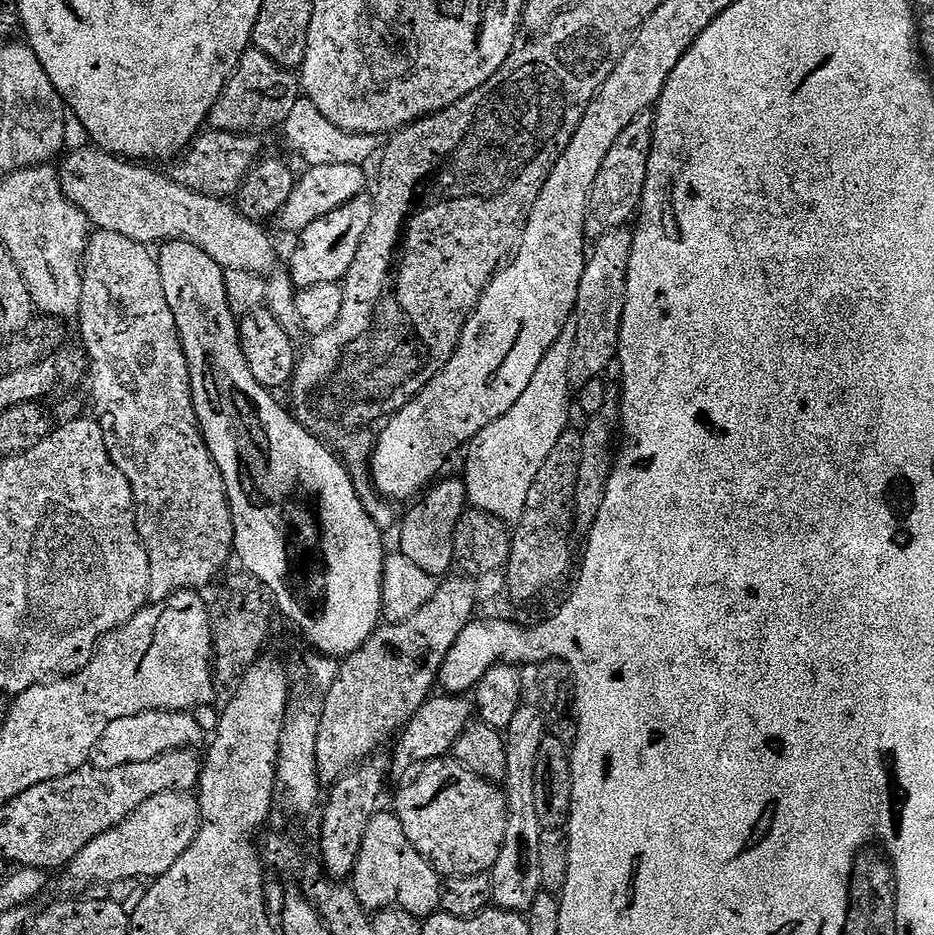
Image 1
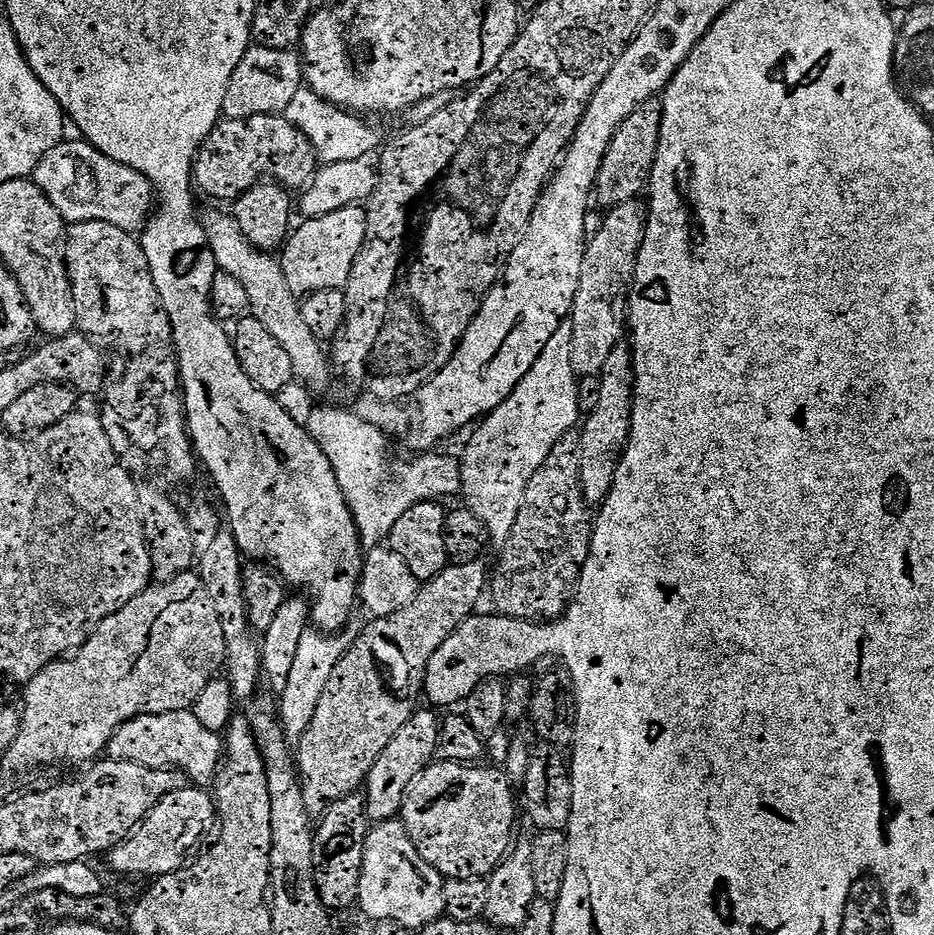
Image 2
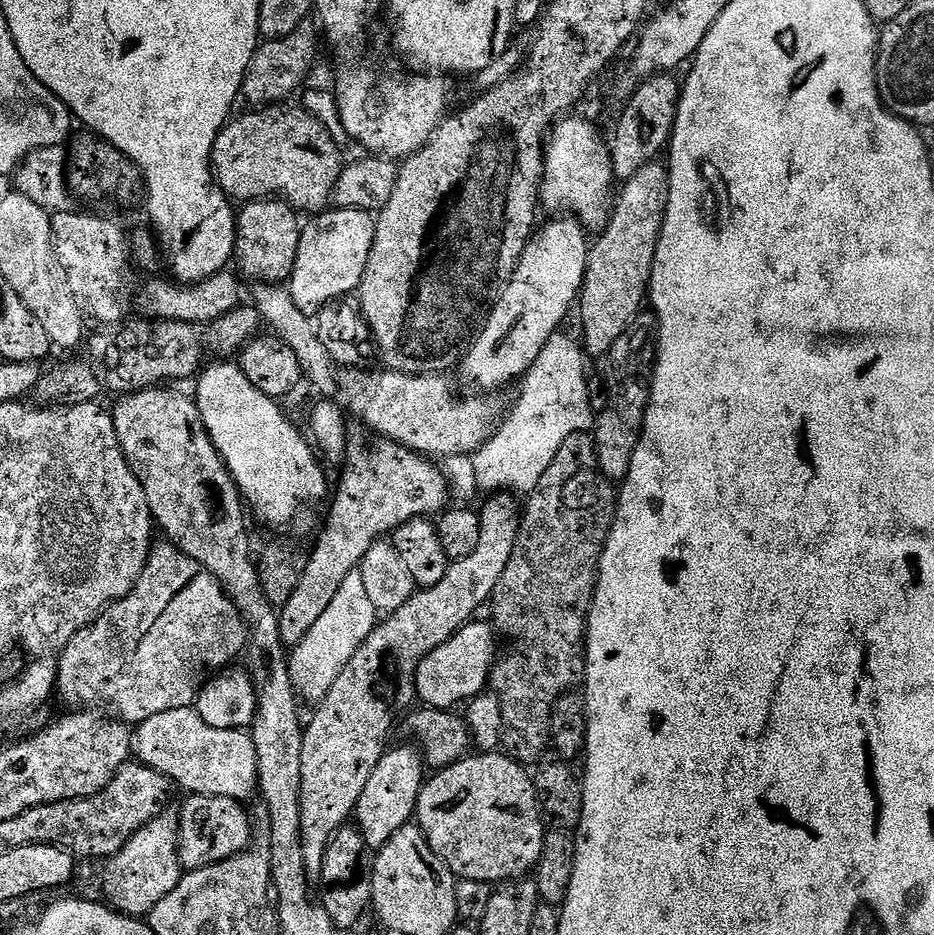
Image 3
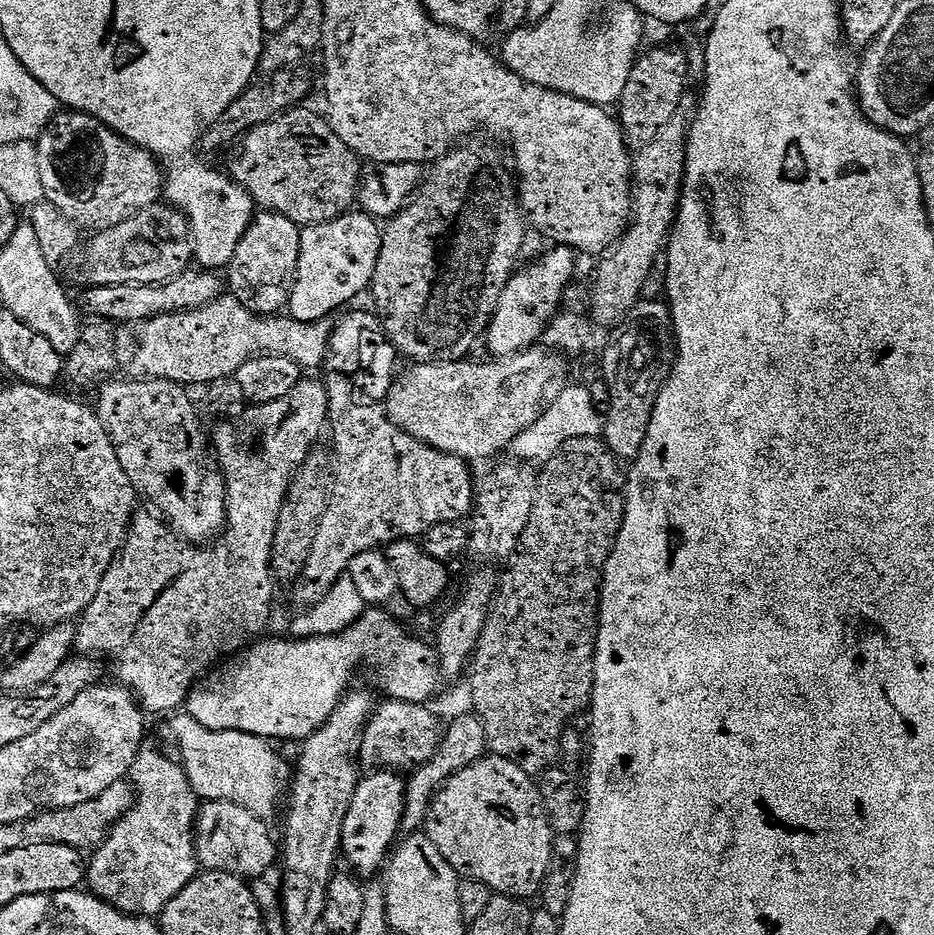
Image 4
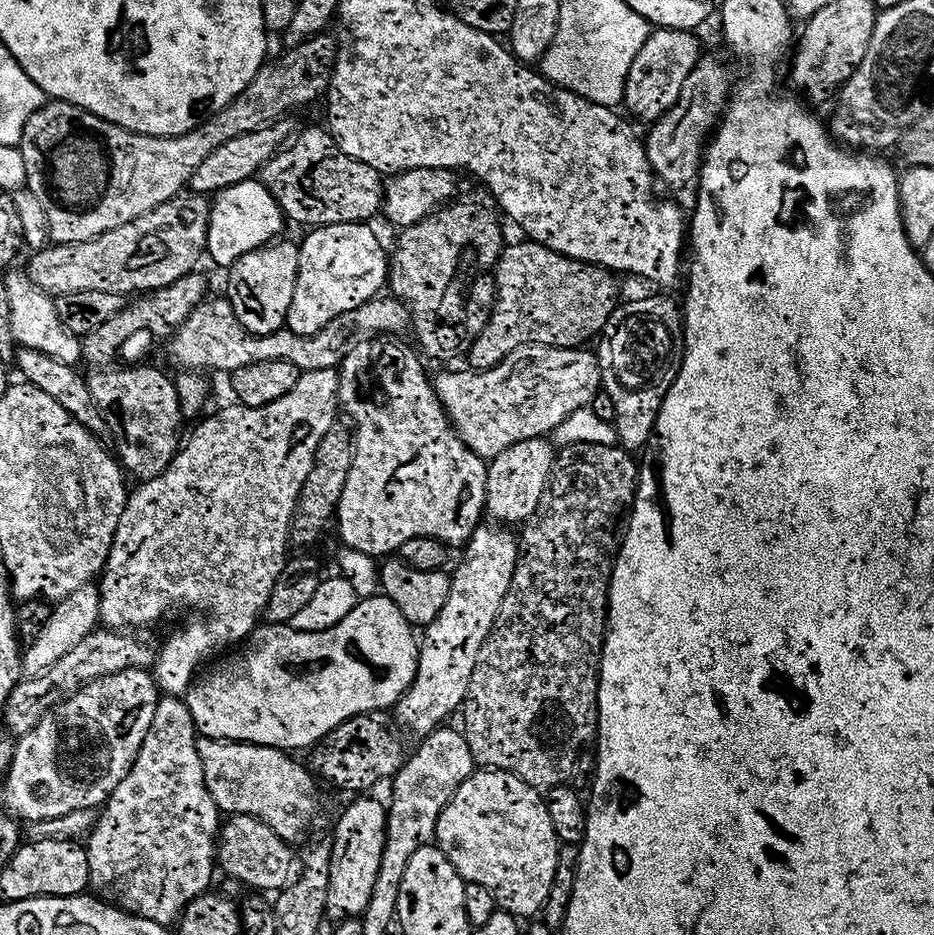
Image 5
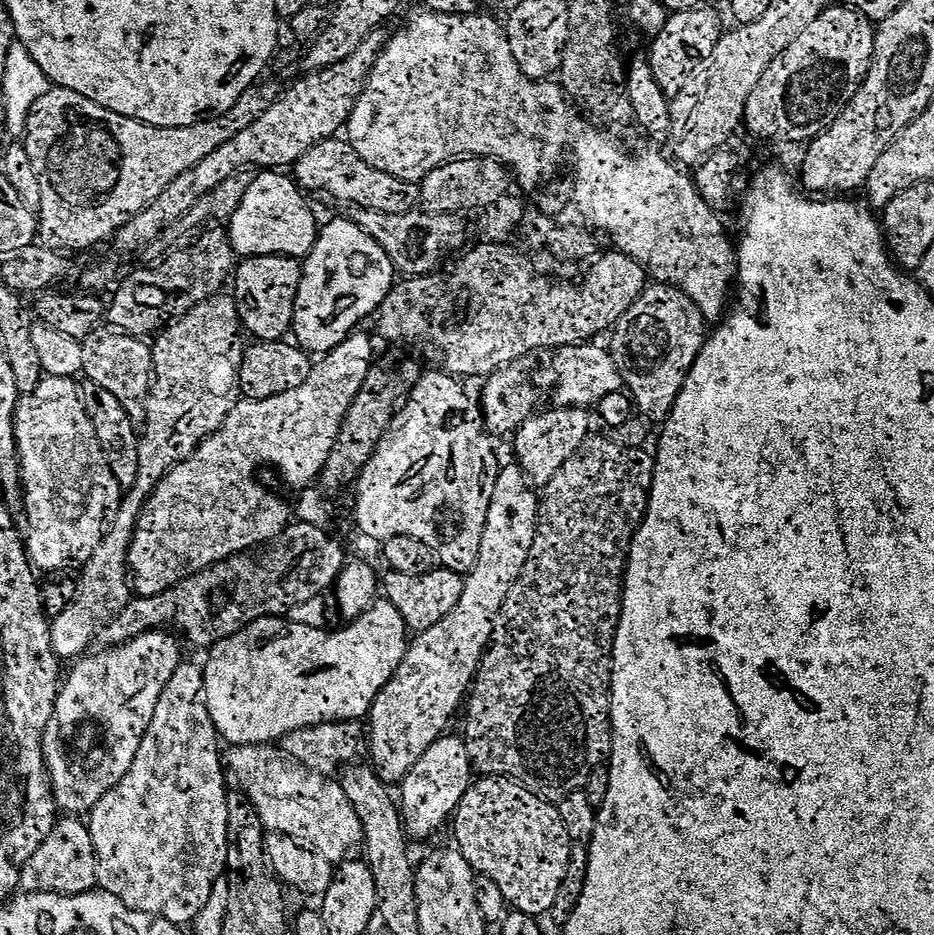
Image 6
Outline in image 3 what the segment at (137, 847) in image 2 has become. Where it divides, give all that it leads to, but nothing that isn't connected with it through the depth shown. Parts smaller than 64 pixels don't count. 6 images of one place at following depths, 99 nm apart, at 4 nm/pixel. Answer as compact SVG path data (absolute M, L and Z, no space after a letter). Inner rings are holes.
M221 796L187 797L180 817L180 867L184 872L193 872L223 860L229 860L253 843L254 824L244 813L245 805L239 800Z

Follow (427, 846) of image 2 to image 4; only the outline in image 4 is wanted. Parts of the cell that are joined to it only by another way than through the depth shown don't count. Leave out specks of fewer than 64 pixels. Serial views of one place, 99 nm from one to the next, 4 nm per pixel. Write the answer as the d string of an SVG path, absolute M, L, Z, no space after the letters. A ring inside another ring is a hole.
M485 755L484 759L445 782L435 798L426 835L436 843L438 850L442 850L442 858L446 858L463 879L482 882L490 886L493 893L512 896L515 900L528 902L531 896L539 897L551 870L554 833L537 781L504 756Z

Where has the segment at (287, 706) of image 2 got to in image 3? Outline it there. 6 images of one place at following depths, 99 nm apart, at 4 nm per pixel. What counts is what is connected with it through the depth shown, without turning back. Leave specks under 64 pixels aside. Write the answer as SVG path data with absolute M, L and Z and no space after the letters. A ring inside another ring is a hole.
M357 568L343 579L333 601L322 617L314 622L302 642L289 651L291 682L297 695L303 701L305 699L313 704L323 701L334 684L334 679L346 668L379 620L379 613L366 593L362 574Z

